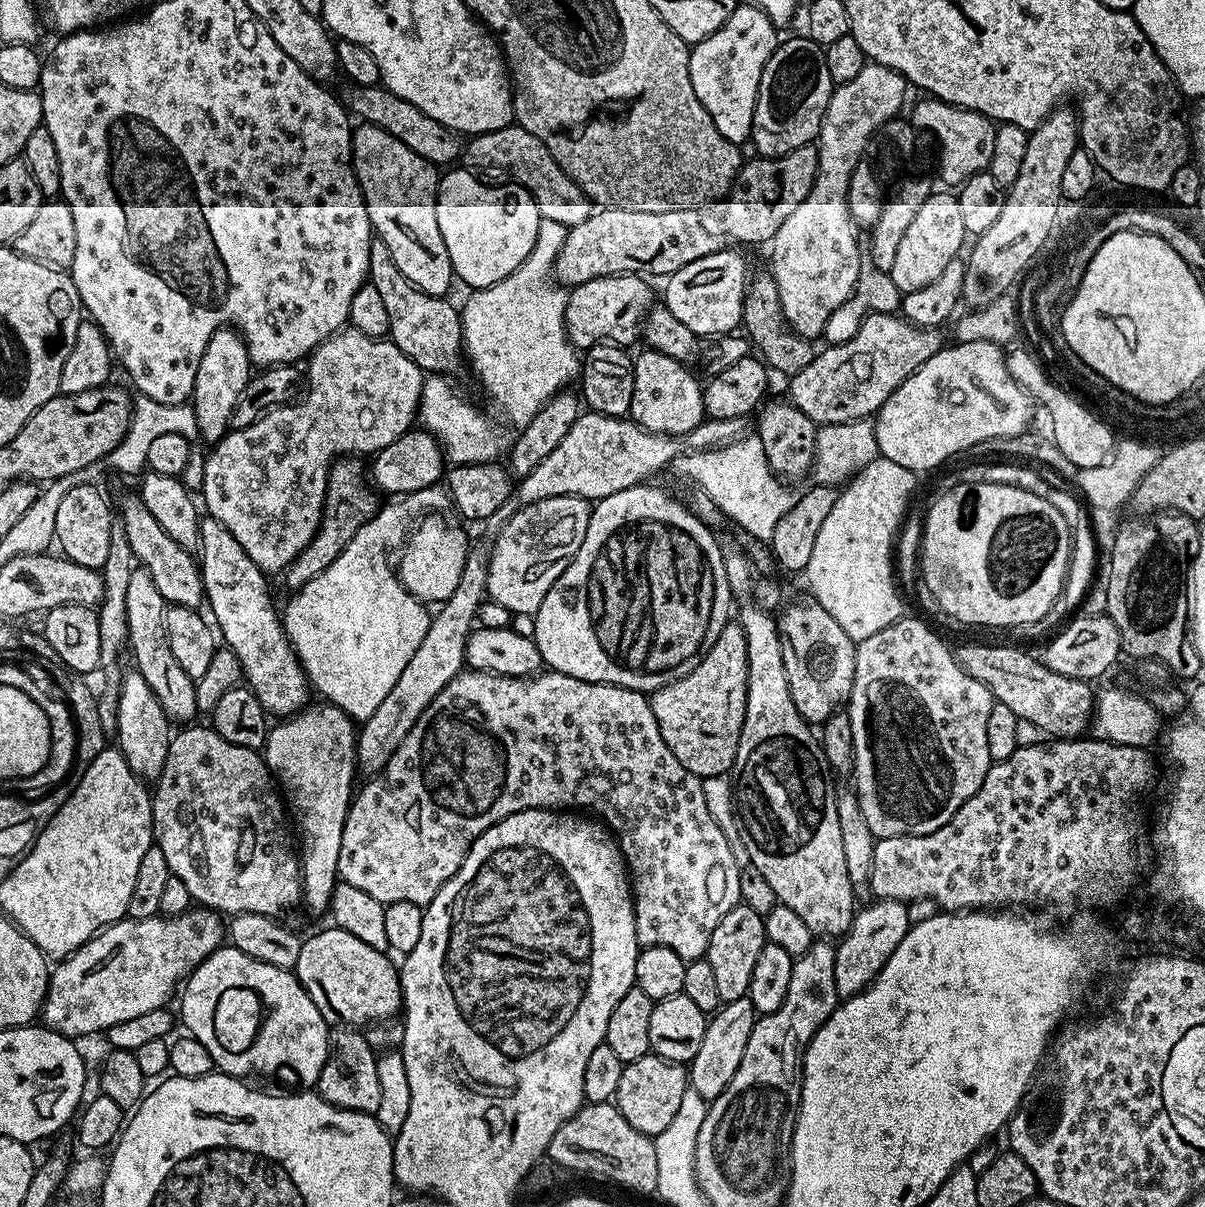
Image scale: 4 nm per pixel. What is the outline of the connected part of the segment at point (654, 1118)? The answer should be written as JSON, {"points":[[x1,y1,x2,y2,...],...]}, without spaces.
{"points":[[649,1054,624,1065,614,1103,622,1118,626,1118,634,1130,655,1138,673,1121,689,1086,688,1068,685,1065,671,1064,661,1056]]}

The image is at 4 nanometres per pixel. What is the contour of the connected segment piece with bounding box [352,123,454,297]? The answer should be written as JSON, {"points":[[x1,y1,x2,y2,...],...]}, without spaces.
{"points":[[361,123,352,133,352,169,364,195,364,205,372,223,375,235,390,250,394,266,419,291,431,296,447,297,448,287,454,284,454,273,446,242,442,242,442,230,438,230,436,213,437,169,426,162,414,150,410,150,398,138,373,124]]}

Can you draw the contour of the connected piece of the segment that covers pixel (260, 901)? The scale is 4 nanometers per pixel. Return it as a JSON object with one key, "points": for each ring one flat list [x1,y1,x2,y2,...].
{"points":[[184,726,181,732,177,731,170,742,170,750,166,754,166,766,162,766,162,774,155,781,152,798,152,834,155,847,162,850,166,857,166,866,170,866,173,876,182,878,186,890,190,890,193,901,197,905,211,908,213,912,221,914,239,914,249,912,250,914,262,914,263,916,274,916,284,918,287,912,292,912,302,904,302,893,300,890,300,858,297,849,288,841,288,832,280,823,286,820,286,808,282,803,282,796,274,787,272,773,268,771,263,755,257,749,246,746,234,746,234,742,226,742,211,726,204,728,192,728,196,726]]}

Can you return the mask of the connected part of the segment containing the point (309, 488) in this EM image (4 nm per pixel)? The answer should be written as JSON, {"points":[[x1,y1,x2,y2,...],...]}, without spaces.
{"points":[[351,326,345,327,337,332,335,336,331,336,330,339,323,340,312,352,312,355,307,357,307,364,306,384,308,380,308,393,305,394,304,401,302,401,302,396,299,402,273,406,250,426,232,428,216,445,207,449,204,457,205,476,202,496,204,496,205,505,203,504,203,507,206,512,206,507,208,507,207,515,211,519,217,520,222,526,226,526,226,530,230,530,230,534,234,534,234,538,238,538,238,546,242,546,242,550,246,550,249,558,266,574,273,574,272,572,276,572,276,574,283,573,284,569,292,563,294,558,298,558,301,550,314,538,320,520,324,517,324,491,328,481,328,470,332,467,333,460,342,455,366,456,375,454,388,446,390,442,396,441,398,437,408,432,417,419,420,407,420,391,424,388,426,379,425,373,419,366,410,358,406,358,406,354,402,354,402,350,398,350,398,346,393,344,391,339,375,340]]}

